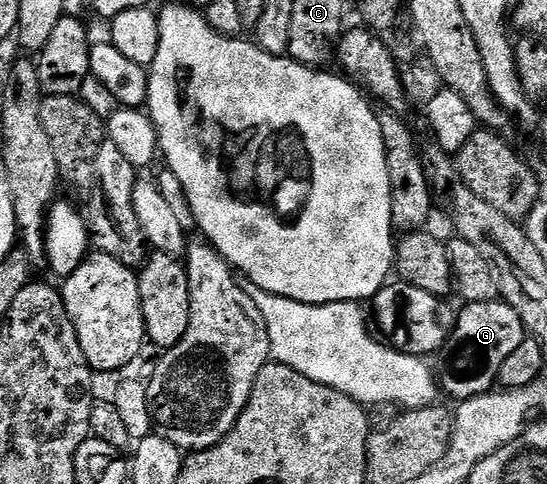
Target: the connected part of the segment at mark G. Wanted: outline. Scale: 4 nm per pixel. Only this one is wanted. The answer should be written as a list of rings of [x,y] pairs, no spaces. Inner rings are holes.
[[[468,302],[458,311],[455,326],[441,349],[443,363],[437,366],[437,382],[454,400],[476,398],[496,389],[501,364],[523,342],[525,331],[521,316],[508,302]]]

